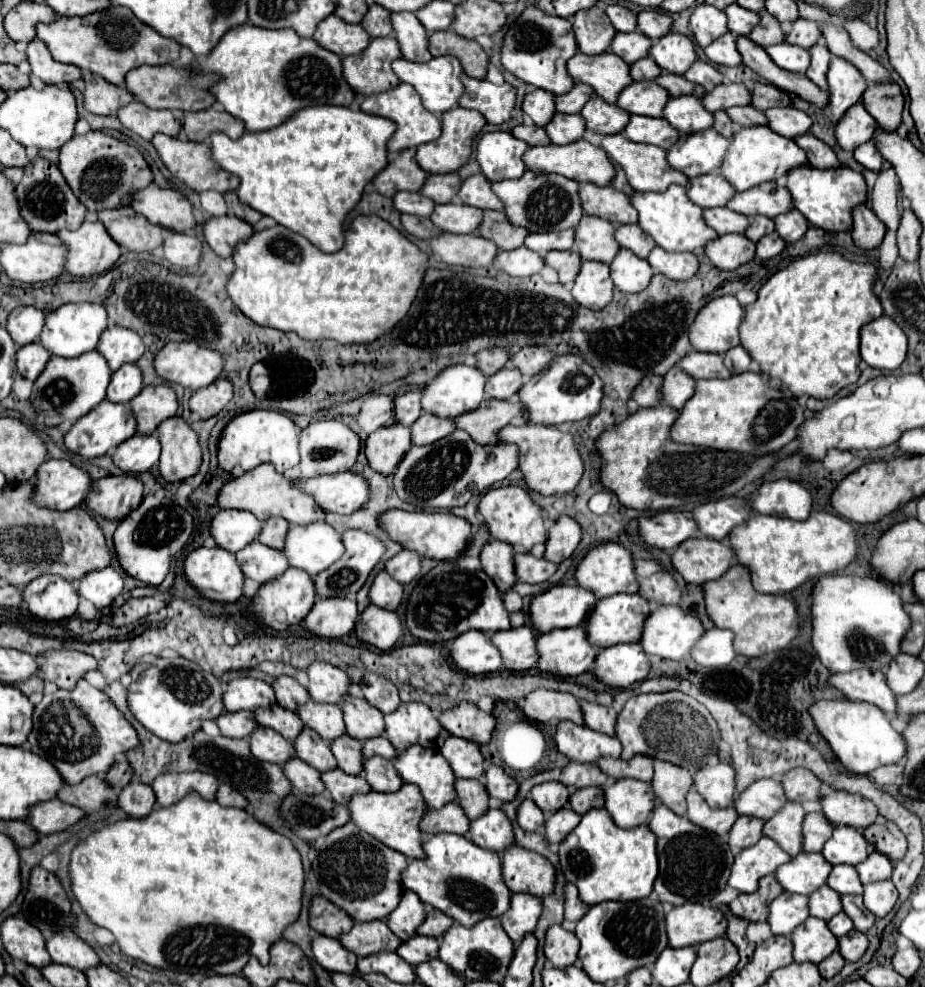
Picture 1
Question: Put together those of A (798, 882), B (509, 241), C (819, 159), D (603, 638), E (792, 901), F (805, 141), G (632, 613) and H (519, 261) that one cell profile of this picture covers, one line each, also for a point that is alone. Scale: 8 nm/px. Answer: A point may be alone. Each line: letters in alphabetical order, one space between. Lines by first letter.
A
B
C F
D G
E
H

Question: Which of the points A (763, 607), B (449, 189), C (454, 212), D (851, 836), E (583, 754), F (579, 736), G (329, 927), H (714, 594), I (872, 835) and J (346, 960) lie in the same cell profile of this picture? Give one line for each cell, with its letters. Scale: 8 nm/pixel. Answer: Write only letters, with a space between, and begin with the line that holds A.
A H
B
C
D
E F
G
I
J

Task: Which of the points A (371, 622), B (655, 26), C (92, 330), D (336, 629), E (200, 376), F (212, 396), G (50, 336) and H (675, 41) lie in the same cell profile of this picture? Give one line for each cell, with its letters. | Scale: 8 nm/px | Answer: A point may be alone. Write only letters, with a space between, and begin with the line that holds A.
A
B
C G
D
E
F
H

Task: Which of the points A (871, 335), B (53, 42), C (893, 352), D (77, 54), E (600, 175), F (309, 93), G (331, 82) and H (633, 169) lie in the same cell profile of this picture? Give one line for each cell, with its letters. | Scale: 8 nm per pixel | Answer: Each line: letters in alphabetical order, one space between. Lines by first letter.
A C
B D
E
F G
H

